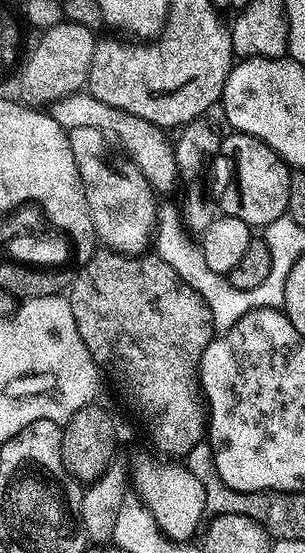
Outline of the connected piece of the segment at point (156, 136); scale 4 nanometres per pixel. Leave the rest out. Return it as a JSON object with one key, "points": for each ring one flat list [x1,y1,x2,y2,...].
{"points":[[80,90,73,93,72,96,65,96,60,100,52,101,49,105,49,114,65,129,70,130,77,126,89,126,93,130,101,130,104,137,111,138,111,136,116,136,117,139,123,140,124,150,131,155,128,156,130,163,143,171,149,186,154,188,156,193,171,192,175,188,175,183,180,183,181,175,175,161,175,150,172,141,169,139,168,133,153,122,145,122,145,118,137,118,137,114,129,114,125,110,117,110,117,106,109,106,105,102,93,98,90,92,86,90]]}

